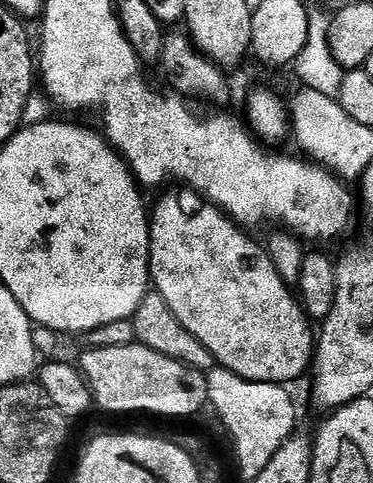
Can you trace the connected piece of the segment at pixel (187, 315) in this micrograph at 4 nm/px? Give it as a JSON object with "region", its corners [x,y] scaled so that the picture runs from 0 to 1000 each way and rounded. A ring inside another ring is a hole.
{"region":[[[472,391],[483,393],[445,404],[402,443],[408,478],[397,555],[416,607],[456,629],[456,646],[477,654],[488,679],[563,720],[598,764],[622,766],[638,778],[684,791],[775,795],[810,781],[826,756],[842,749],[853,700],[802,615],[786,594],[761,582],[727,524],[716,516],[708,520],[665,487],[673,482],[635,468],[590,429],[571,427],[520,393]]]}

